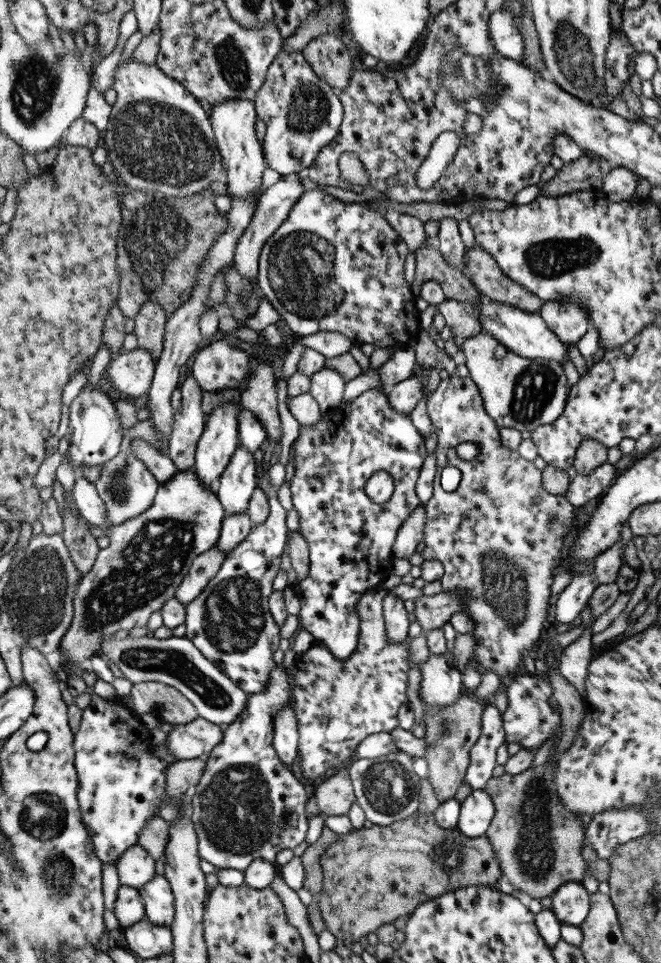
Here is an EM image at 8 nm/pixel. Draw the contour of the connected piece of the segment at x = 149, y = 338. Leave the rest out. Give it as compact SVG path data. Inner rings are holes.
M154 302L142 304L135 316L137 348L148 350L156 363L164 348L164 331L167 322L166 312Z

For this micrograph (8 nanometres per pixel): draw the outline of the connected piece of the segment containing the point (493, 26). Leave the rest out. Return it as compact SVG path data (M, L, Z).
M494 11L488 21L488 32L495 50L502 57L522 62L525 52L523 36L510 12Z

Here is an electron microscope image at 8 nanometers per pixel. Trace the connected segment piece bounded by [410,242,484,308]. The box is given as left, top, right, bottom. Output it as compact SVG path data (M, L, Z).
M428 242L424 248L414 253L415 277L410 286L415 295L419 295L424 281L437 280L447 299L465 303L470 308L476 308L478 302L484 299L470 278L452 264L448 264L441 252L432 248Z

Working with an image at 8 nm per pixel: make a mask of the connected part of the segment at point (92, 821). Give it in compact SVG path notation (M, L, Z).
M96 693L91 695L91 702L88 707L83 708L81 712L81 721L79 724L78 732L74 735L74 748L75 748L75 768L77 770L78 775L78 805L79 810L81 812L82 824L84 824L92 842L94 844L94 850L96 852L96 856L103 862L103 864L116 864L118 862L118 858L128 850L128 848L132 848L132 846L138 845L138 838L140 838L140 834L142 834L142 830L144 830L144 826L148 824L148 820L152 820L154 816L159 816L160 814L160 805L162 802L168 805L178 806L180 804L182 798L172 797L166 793L166 770L168 770L169 764L166 761L160 759L160 757L154 754L154 744L152 744L152 734L150 733L150 729L146 728L141 721L141 715L139 715L133 709L126 707L124 703L120 701L120 699L106 699L102 698Z

